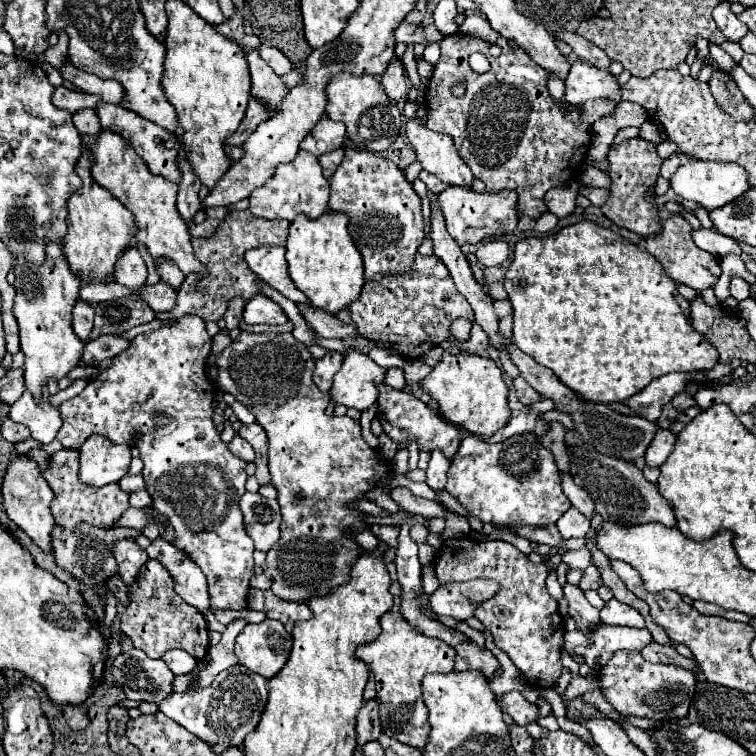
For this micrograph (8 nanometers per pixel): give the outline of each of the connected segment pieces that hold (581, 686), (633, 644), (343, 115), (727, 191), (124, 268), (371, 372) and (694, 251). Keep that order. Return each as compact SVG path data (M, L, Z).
M562 650L562 660L568 660L566 666L568 666L568 670L572 672L572 680L570 680L570 684L566 686L566 690L564 690L564 694L562 694L562 700L564 700L564 702L572 702L574 698L582 696L586 690L598 688L598 679L582 678L582 676L578 674L578 664L572 660L572 654L568 654L566 650Z
M600 624L590 634L594 638L594 646L584 652L584 658L592 670L604 666L616 650L640 652L644 646L652 642L652 634L648 632L648 628L638 630L638 628L618 628L618 626Z
M344 72L336 74L326 86L326 98L326 114L332 120L344 122L352 146L356 146L358 150L382 152L398 136L398 130L402 126L402 114L398 106L392 104L392 100L384 96L384 92L380 92L380 82L376 76L352 76Z
M690 160L688 164L682 164L672 174L670 186L680 198L698 202L708 212L736 200L738 196L742 196L750 188L748 174L746 174L746 170L742 166L738 166L738 164L722 164L722 162L700 162L700 160Z
M134 244L122 252L120 260L116 262L114 276L118 284L124 284L130 290L140 290L146 284L146 266Z
M352 350L334 376L332 388L328 392L330 400L334 402L334 406L342 404L346 408L358 410L370 408L378 398L376 384L384 382L384 372L386 370L372 362L366 354Z
M674 214L670 216L668 220L664 220L664 226L662 226L662 234L658 236L648 236L646 238L646 250L662 264L664 272L676 282L676 284L686 284L698 292L706 290L706 288L714 288L716 280L720 278L722 270L720 270L720 262L716 256L712 256L710 252L704 252L700 250L694 240L690 238L690 232L692 232L692 226L690 222L680 216L680 214Z

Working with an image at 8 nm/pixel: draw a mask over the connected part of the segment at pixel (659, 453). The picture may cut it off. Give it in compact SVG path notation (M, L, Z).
M658 428L654 440L650 442L650 446L646 450L646 466L660 466L672 452L674 442L676 442L676 436L670 430Z

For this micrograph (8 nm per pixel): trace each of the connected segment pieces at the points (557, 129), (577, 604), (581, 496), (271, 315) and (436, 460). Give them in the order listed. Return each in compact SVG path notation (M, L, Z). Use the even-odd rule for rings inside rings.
M452 34L446 36L440 44L440 60L434 66L432 78L430 78L430 86L426 90L426 104L430 106L430 114L428 114L428 128L434 132L442 132L452 136L454 146L458 148L458 154L464 158L464 162L468 164L468 168L472 170L472 174L476 178L480 178L486 184L488 192L500 192L504 188L516 190L520 200L518 200L518 212L526 214L530 218L540 218L544 212L548 212L546 204L544 204L544 194L560 184L568 184L572 178L576 178L584 166L584 158L592 140L592 124L610 114L614 110L614 106L608 100L588 100L586 104L582 104L582 122L570 122L564 118L564 112L560 110L560 106L552 100L552 96L548 94L546 88L546 80L548 74L534 64L534 60L524 52L524 50L516 50L508 46L506 38L498 38L496 44L502 48L500 56L492 56L490 54L490 42L482 40L482 38L474 38L474 36L466 36L466 34ZM472 52L482 52L488 62L490 62L490 70L486 74L476 74L470 70L468 66L468 58ZM456 82L464 82L466 84L466 94L462 98L456 98L452 94L452 86Z
M566 584L564 596L570 602L570 616L576 620L576 624L580 624L580 630L588 636L588 628L596 628L596 624L600 622L598 610L590 606L590 602L586 600L584 592L578 586Z
M560 472L560 486L562 486L562 492L566 494L566 498L570 500L570 504L572 504L574 508L578 508L586 518L592 518L594 504L592 504L592 500L590 500L590 496L588 496L582 488L578 488L578 486L574 484L574 480L572 480L570 474Z
M256 294L244 306L244 322L246 324L284 324L288 322L288 318L276 302L272 302L262 294Z
M434 450L432 458L430 458L430 464L428 464L428 470L426 470L426 484L432 490L444 490L448 468L450 468L448 458L440 450Z

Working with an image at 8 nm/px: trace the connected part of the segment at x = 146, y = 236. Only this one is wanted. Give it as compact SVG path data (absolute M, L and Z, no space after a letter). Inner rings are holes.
M102 130L102 134L94 140L90 136L86 138L86 146L92 150L94 154L94 164L90 168L92 178L106 188L108 192L112 192L112 196L116 200L120 200L132 214L134 214L134 222L138 226L136 230L136 240L146 246L148 254L158 260L158 258L168 258L172 260L182 274L190 274L194 272L198 278L206 276L206 268L204 264L194 256L192 252L192 244L190 244L190 234L188 234L188 226L184 224L184 220L180 220L180 214L176 210L176 192L178 186L162 176L154 176L150 174L150 170L146 168L146 164L140 160L140 156L132 150L132 146L128 146L120 134Z

